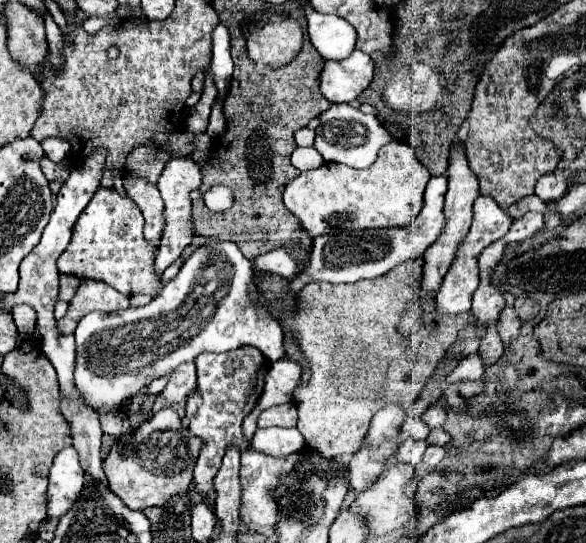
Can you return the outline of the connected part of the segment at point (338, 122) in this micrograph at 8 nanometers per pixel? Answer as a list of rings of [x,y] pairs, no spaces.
[[[331,104],[331,108],[321,114],[321,124],[315,132],[315,148],[325,162],[341,162],[351,168],[369,168],[375,162],[379,148],[393,140],[373,114],[363,114],[349,104]]]

